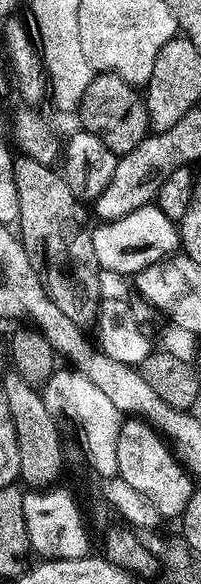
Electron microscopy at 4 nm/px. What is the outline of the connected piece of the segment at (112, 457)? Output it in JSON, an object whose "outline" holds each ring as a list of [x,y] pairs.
{"outline":[[[61,367],[42,385],[42,395],[46,406],[53,416],[69,420],[80,435],[80,444],[88,455],[88,464],[101,476],[101,481],[115,480],[120,475],[118,470],[118,434],[122,423],[122,414],[114,402],[106,399],[106,393],[98,390],[86,374]]]}

